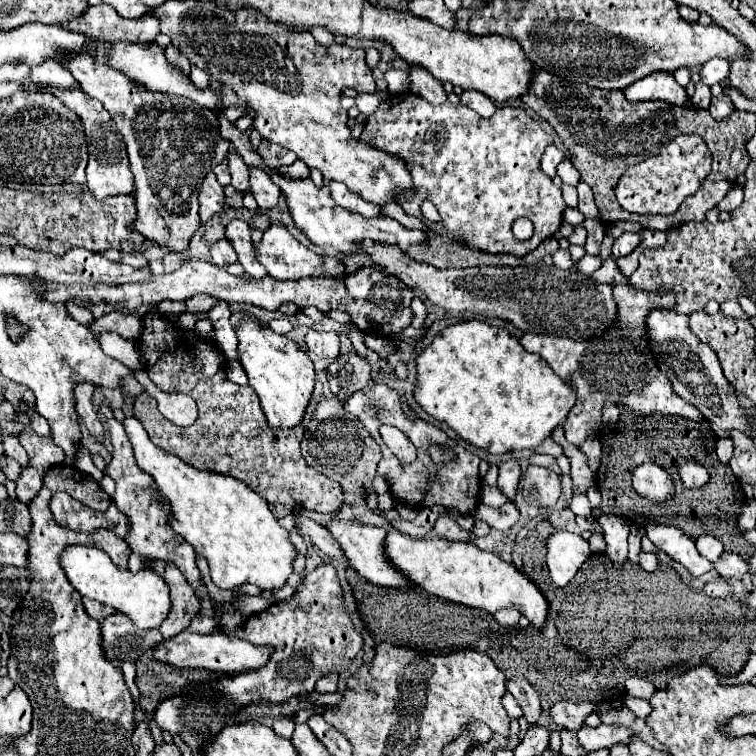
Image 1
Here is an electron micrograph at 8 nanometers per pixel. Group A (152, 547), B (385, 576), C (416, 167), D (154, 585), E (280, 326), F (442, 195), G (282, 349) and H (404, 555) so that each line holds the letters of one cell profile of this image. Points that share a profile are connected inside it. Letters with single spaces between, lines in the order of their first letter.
A
B
C F
D
E
G
H

